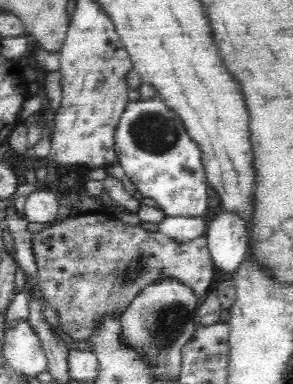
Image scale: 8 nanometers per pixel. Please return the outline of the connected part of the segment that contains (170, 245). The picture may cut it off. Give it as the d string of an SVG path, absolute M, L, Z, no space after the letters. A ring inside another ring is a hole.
M110 208L101 215L77 215L67 218L60 225L52 223L52 227L32 235L31 246L37 264L37 287L45 301L56 311L62 331L76 342L88 342L106 318L122 315L137 293L152 282L175 279L190 286L195 295L201 297L210 292L208 289L216 273L205 236L184 243L176 242L162 233L150 233L138 225L121 221L114 217Z

